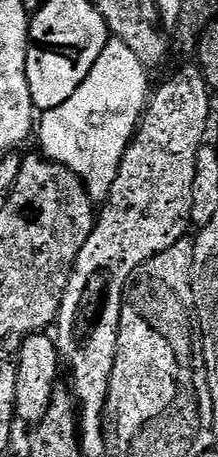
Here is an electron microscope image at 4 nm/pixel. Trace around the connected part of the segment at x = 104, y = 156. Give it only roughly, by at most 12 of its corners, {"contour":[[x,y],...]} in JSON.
{"contour":[[112,40],[36,126],[41,153],[102,204],[148,105]]}

